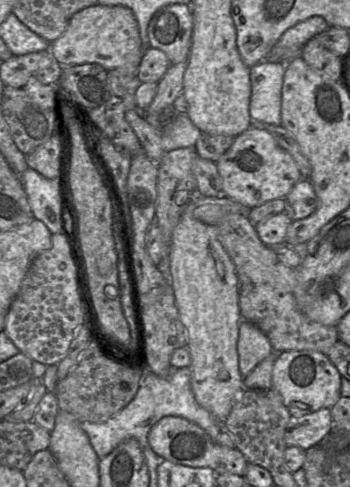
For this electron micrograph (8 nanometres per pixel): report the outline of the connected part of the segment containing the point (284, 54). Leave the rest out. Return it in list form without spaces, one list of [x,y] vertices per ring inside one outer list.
[[[312,16],[286,30],[270,50],[266,60],[285,62],[301,56],[304,44],[314,36],[329,29],[328,23],[321,16]]]

